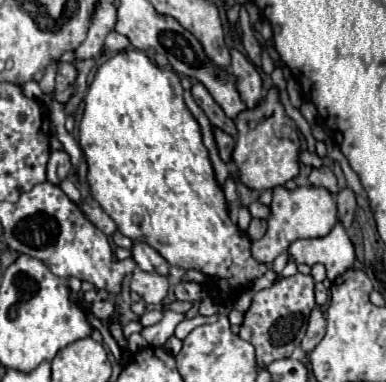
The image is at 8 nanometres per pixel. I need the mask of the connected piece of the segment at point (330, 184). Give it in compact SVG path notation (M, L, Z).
M319 167L319 169L313 169L311 175L309 175L309 181L311 185L315 187L325 187L329 193L337 195L339 189L337 189L337 179L333 175L333 171L329 167Z

